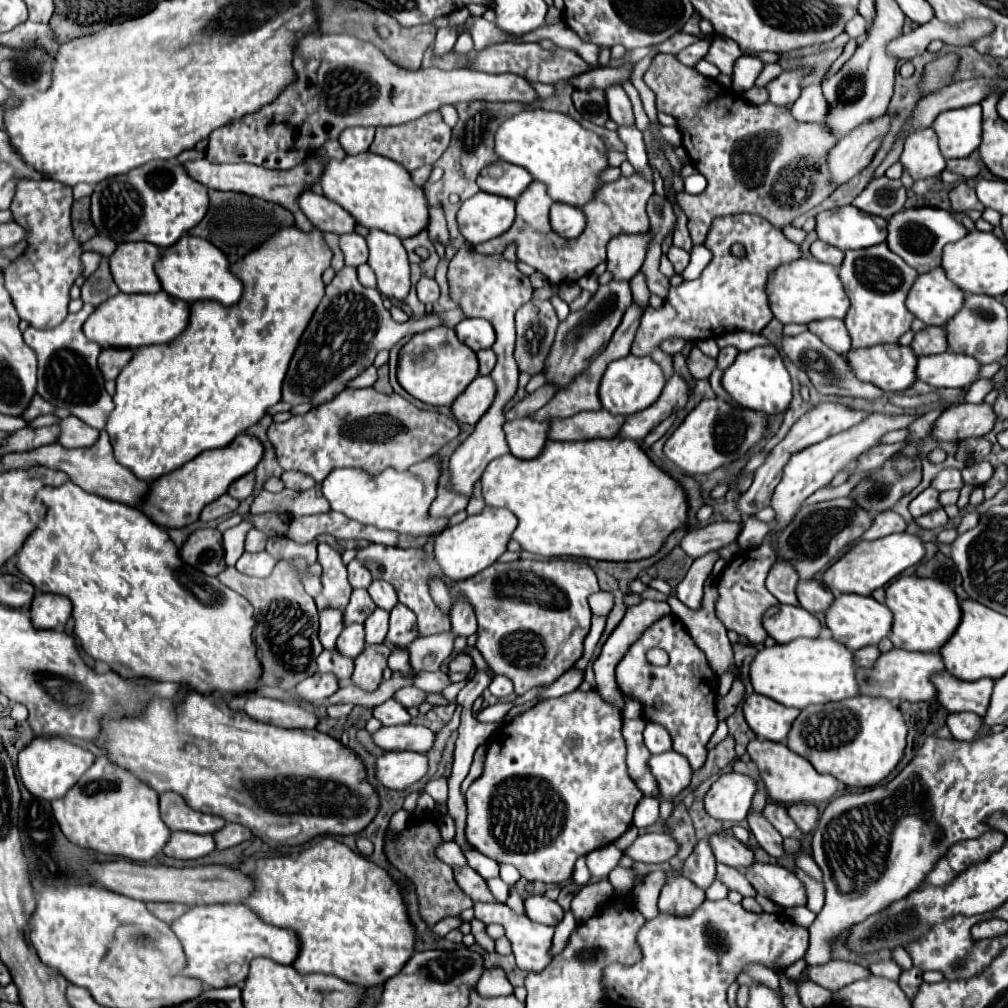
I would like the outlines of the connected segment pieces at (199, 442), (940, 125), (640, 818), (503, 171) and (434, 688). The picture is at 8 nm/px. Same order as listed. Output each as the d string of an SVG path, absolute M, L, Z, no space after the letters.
M286 226L286 230L278 230L266 246L258 246L258 250L252 250L246 258L240 258L230 266L234 276L244 282L242 302L236 302L234 306L194 302L190 304L188 326L176 340L138 348L116 378L114 410L106 422L114 458L130 468L140 480L154 482L162 474L184 466L204 450L228 446L234 436L254 426L266 414L266 408L282 398L282 380L300 336L322 300L322 272L330 266L330 260L332 250L326 246L324 234L318 228L312 228L312 232L306 234L298 230L298 226Z
M974 104L974 106L966 106L966 108L946 110L946 112L938 114L932 128L938 134L938 144L940 144L940 150L942 150L944 158L966 158L980 146L982 108L980 108L980 104Z
M642 798L634 811L632 824L637 828L646 828L659 819L660 800L658 798Z
M498 160L482 170L478 176L478 186L482 192L490 192L496 196L506 196L506 198L518 198L528 184L532 182L532 176L516 164L508 164L504 160Z
M428 672L428 674L420 674L414 680L414 686L424 690L424 692L444 692L446 686L450 686L450 676L444 672Z

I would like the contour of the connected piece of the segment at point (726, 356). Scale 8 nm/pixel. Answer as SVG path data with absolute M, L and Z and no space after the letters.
M733 346L720 349L717 357L718 367L725 367L725 369L730 367L736 359L738 353L739 351Z

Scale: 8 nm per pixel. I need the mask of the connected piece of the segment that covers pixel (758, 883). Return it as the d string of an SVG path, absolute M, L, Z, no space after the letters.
M754 862L750 868L746 868L744 874L760 896L774 900L774 904L782 908L806 904L806 886L802 886L794 872L782 866Z

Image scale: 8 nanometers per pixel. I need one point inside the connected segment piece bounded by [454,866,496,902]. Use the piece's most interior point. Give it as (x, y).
(475, 886)

